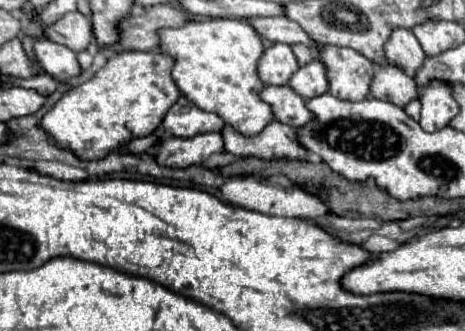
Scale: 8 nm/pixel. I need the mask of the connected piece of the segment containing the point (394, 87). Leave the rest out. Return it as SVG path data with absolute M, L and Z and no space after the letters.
M378 67L370 81L370 95L382 101L390 101L398 107L404 107L408 101L420 97L414 79L398 71L398 67Z

